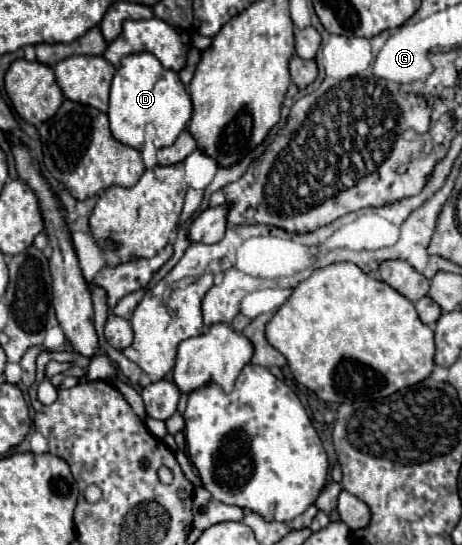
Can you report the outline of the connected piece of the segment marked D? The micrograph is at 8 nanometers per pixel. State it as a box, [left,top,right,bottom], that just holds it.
[109,51,193,149]

